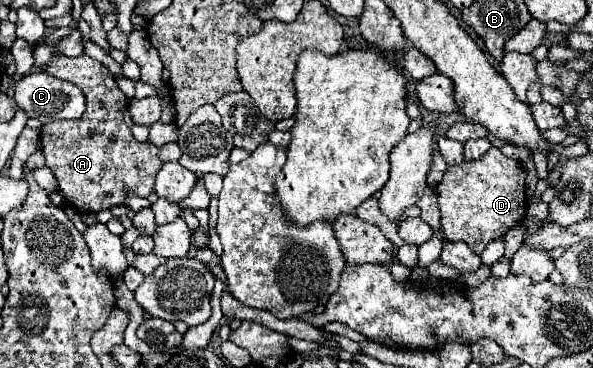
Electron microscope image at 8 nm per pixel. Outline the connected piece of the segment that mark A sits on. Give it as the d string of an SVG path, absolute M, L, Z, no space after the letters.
M54 55L44 71L58 79L72 81L86 97L86 113L80 119L54 121L42 127L46 167L50 167L58 179L58 189L64 199L84 213L100 213L124 203L128 191L138 197L148 197L154 189L154 175L158 173L158 167L162 167L160 147L148 141L138 143L132 137L130 127L124 123L128 99L118 89L114 75L88 55L74 59Z

